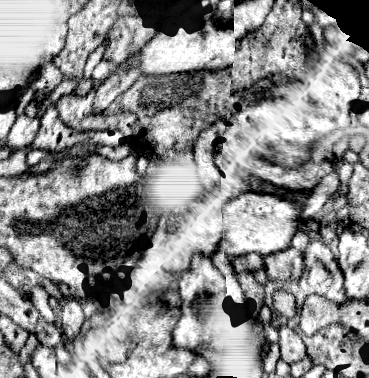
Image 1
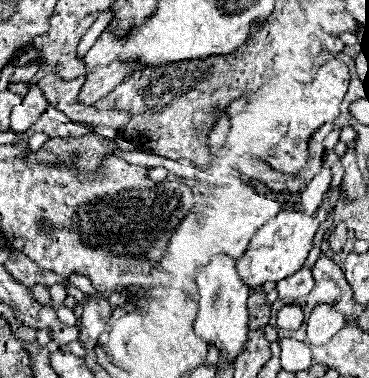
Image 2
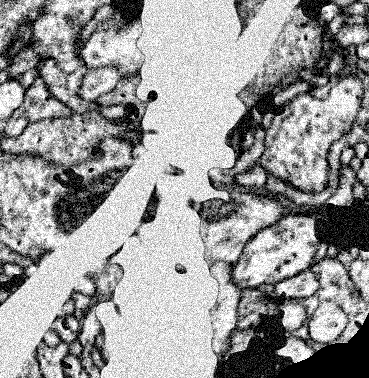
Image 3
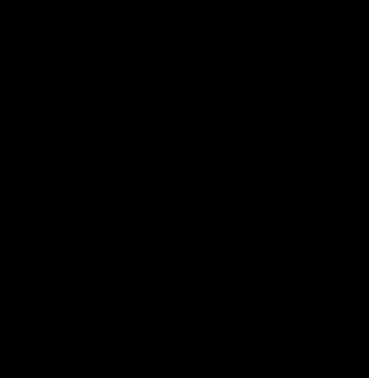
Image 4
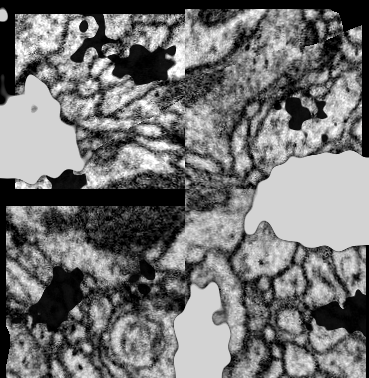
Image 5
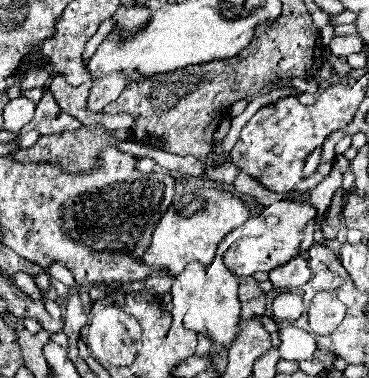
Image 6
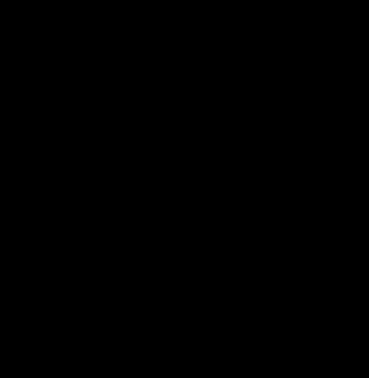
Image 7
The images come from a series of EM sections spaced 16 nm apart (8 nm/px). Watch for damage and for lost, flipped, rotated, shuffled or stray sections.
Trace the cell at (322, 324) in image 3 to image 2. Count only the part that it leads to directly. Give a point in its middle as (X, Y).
(324, 321)

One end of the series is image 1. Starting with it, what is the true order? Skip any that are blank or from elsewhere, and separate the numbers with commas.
1, 5, 2, 6, 3

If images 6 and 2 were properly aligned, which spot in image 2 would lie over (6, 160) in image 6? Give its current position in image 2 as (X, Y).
(15, 164)

